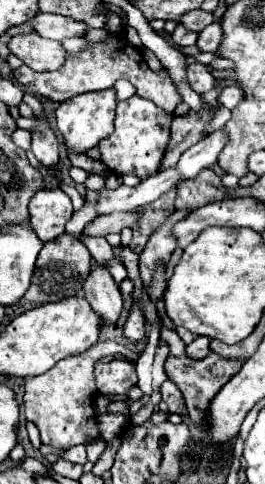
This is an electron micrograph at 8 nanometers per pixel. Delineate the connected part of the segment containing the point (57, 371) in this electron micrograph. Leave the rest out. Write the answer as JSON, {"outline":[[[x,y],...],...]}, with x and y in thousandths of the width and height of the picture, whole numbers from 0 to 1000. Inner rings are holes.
{"outline":[[[392,705],[347,713],[332,725],[249,738],[226,750],[211,750],[189,767],[98,783],[98,812],[91,812],[91,853],[98,866],[121,870],[143,890],[166,919],[189,919],[204,928],[242,928],[272,919],[332,919],[362,907],[377,907],[370,878],[362,878],[362,795],[355,795],[355,771],[347,758],[370,742],[400,736],[468,733],[491,746],[521,742],[521,729],[491,725],[475,713],[445,713],[438,705]]]}

